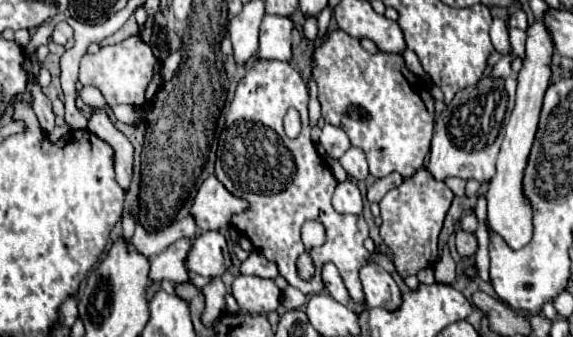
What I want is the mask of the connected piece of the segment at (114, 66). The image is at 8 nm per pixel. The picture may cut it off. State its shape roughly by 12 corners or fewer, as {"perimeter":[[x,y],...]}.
{"perimeter":[[140,31],[80,61],[108,105],[146,107],[160,63]]}

